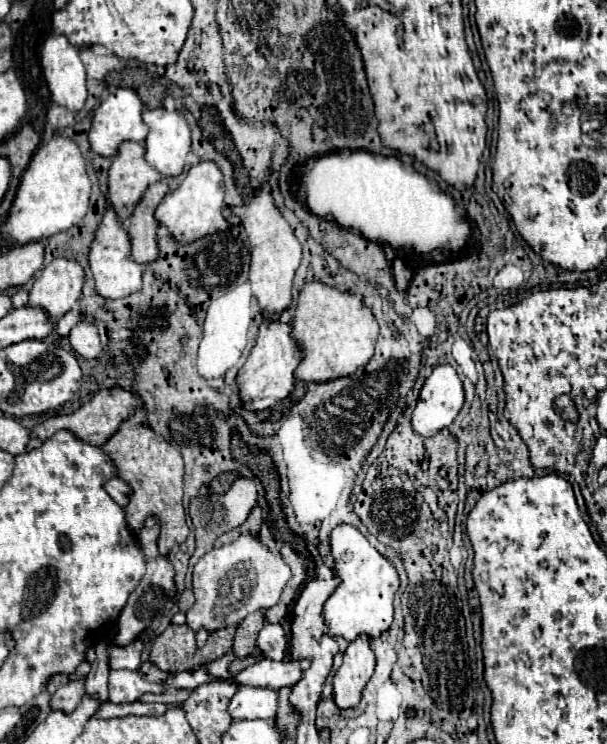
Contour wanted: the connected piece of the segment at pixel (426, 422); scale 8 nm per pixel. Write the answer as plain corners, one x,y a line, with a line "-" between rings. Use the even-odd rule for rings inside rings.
445,364
445,366
435,366
433,372
427,376
421,392
419,392
419,400
417,406
411,414
411,428
419,434
419,436
435,436
439,430
447,428
455,416
459,414
461,406
465,400
465,392
463,392
463,382
457,376
455,368

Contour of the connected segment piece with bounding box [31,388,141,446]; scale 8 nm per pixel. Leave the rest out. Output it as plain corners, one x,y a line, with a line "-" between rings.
125,388
101,390
101,392
97,392
87,404
83,404
79,410
75,410
73,414
67,414
67,416
51,416
51,418
47,418
45,422
37,424
37,426
31,430
31,436
35,436
35,438
39,438
41,442
45,442
45,440
47,440
49,436
53,436
55,432
59,432
59,430
69,430
69,432
73,432
73,436
77,436
79,440
83,440
83,442
87,442
87,444
93,444
93,446
101,446
101,444
107,442
109,436
115,434
117,426
119,426
123,420
131,418
131,416
137,412
137,406
139,406
139,404
141,404
141,400
139,400
133,392
129,392
129,390
125,390

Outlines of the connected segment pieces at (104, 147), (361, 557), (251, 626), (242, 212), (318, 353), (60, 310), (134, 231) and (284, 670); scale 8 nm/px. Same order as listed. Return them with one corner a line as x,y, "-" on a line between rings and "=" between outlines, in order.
117,88
113,90
101,104
99,108
95,110
93,114
93,120
91,120
91,130
89,130
89,144
91,144
91,150
99,156
115,156
117,152
117,146
123,142
123,140
135,140
135,142
141,142
145,140
147,136
147,126
141,118
143,114
143,104
137,96
135,90
131,88
=
341,524
329,534
329,546
335,562
333,572
341,580
323,608
329,636
341,636
349,642
359,634
365,634
369,638
381,636
381,632
389,630
393,622
393,598
399,588
397,570
369,544
369,540
357,528
349,524
=
253,612
249,614
239,626
237,626
237,632
235,632
235,640
233,640
233,654
237,658
245,658
249,656
251,652
255,652
257,644
257,632
263,628
265,624
265,616
263,612
=
265,184
251,202
233,208
247,230
251,244
251,268
249,268
249,284
253,288
253,296
261,304
261,308
269,314
281,314
291,304
291,284
293,274
301,262
301,244
297,242
291,226
275,208
271,188
=
309,282
301,288
291,326
291,336
301,348
301,364
297,366
295,378
303,382
327,382
363,368
371,360
379,336
379,324
373,312
357,296
321,282
=
55,258
35,278
25,306
41,308
47,316
57,320
77,304
83,280
83,268
75,260
=
159,180
157,184
151,184
145,190
145,196
141,196
137,208
133,210
133,216
129,218
129,238
131,238
131,254
129,258
137,264
149,264
157,258
157,220
155,220
155,208
169,192
167,180
=
263,658
263,660
247,666
245,670
241,670
235,676
235,682
241,686
279,690
283,686
293,686
301,678
301,672
309,666
311,666
311,662
307,662
307,660
297,662
297,660
285,658
281,662
275,662
275,660

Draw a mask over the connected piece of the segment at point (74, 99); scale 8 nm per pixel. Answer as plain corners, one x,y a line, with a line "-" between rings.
51,34
41,50
41,66
51,100
69,112
79,112
87,98
85,66
65,36

